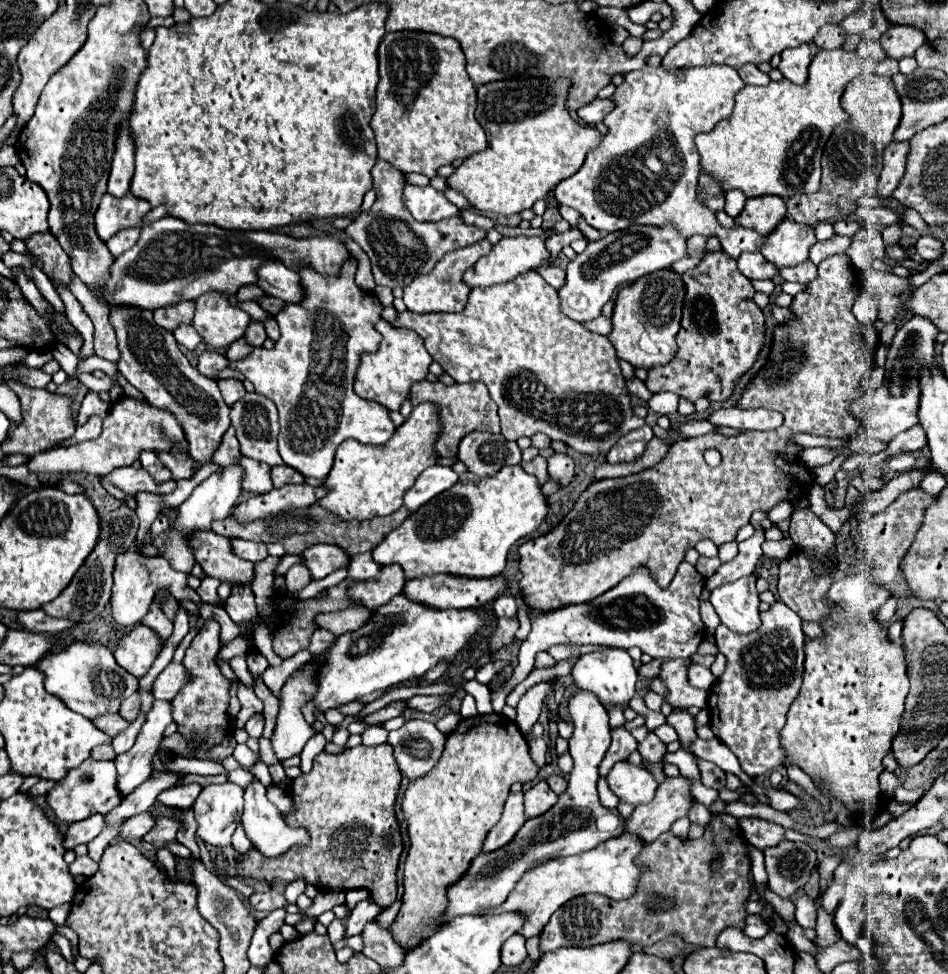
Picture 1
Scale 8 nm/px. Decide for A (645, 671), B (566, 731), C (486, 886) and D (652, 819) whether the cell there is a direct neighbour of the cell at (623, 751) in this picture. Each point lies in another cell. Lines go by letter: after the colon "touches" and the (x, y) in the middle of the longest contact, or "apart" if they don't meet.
A: apart
B: apart
C: touches (605, 752)
D: apart

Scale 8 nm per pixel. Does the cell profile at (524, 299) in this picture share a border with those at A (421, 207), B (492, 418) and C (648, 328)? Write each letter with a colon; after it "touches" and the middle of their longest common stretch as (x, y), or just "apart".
A: apart
B: touches (489, 395)
C: touches (613, 347)

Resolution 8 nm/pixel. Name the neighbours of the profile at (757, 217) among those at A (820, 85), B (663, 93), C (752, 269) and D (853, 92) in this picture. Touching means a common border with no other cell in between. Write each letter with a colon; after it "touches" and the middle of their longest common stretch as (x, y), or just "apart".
A: touches (767, 194)
B: touches (750, 229)
C: apart
D: touches (786, 206)

